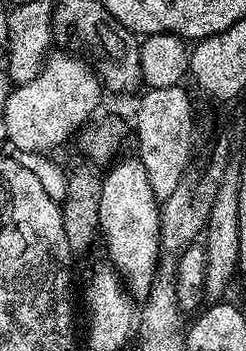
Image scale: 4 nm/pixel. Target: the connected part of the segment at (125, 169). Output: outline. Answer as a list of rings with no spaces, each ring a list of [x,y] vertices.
[[[131,154],[123,160],[117,159],[102,176],[102,202],[98,202],[98,218],[100,219],[100,236],[102,244],[108,247],[107,259],[110,261],[128,293],[137,301],[143,302],[154,286],[156,269],[160,262],[160,205],[154,190],[150,186],[150,178],[146,178],[146,166],[142,166],[139,155]]]

